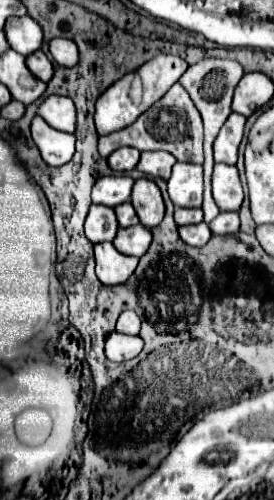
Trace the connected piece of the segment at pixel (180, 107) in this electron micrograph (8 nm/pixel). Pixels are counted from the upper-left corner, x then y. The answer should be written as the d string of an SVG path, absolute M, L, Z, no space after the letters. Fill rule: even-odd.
M173 84L169 88L169 92L159 102L155 102L145 114L141 114L131 126L99 138L101 158L107 158L111 152L115 152L117 148L123 148L123 146L131 146L141 152L165 150L165 152L171 152L177 158L177 162L203 164L203 124L201 124L201 116L197 112L197 108L191 102L185 88L181 84Z

